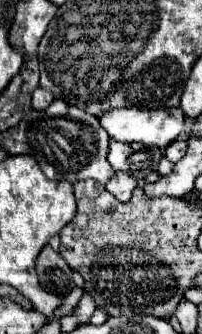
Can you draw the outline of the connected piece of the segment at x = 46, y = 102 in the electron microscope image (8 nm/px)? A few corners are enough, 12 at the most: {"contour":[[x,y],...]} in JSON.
{"contour":[[36,88],[32,108],[46,110],[54,98],[48,90]]}

